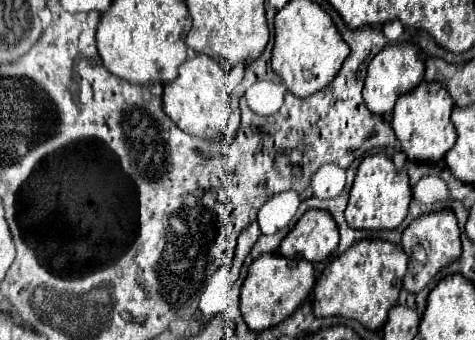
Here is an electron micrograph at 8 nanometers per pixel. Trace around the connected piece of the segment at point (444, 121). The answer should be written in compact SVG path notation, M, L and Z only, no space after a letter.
M422 81L420 87L412 91L412 95L400 95L394 107L392 127L394 127L396 139L402 145L402 151L410 161L438 163L446 155L446 151L452 149L452 145L456 143L456 129L450 121L452 107L454 107L452 97L438 83Z

